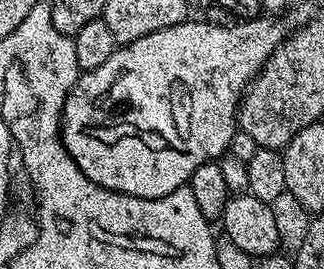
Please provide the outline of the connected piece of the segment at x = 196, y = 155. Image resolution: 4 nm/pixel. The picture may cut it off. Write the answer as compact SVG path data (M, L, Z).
M261 16L252 18L249 22L237 21L230 27L218 27L208 24L206 21L185 20L174 24L170 28L162 28L158 32L150 32L150 36L142 36L138 40L121 45L106 60L106 64L100 65L93 70L86 70L76 79L74 88L68 94L64 105L64 116L62 119L62 137L66 152L78 164L78 168L94 184L104 186L107 190L113 190L119 194L129 194L135 198L161 198L170 192L174 192L179 186L187 186L190 176L194 176L194 168L202 168L202 164L215 162L224 157L232 135L238 126L238 107L240 99L243 98L245 90L253 78L260 73L266 60L278 48L278 44L284 41L286 29L272 16Z

